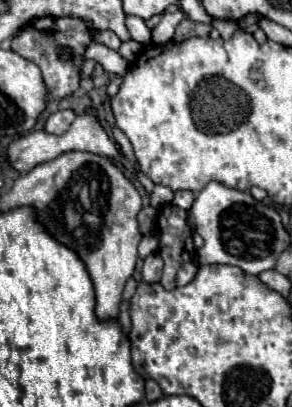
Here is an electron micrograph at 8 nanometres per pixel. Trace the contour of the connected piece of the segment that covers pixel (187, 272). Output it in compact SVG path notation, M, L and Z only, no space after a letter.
M185 262L185 264L181 264L181 268L179 268L179 272L177 272L177 286L185 286L185 284L189 284L189 282L195 278L197 270L199 270L199 266L193 264L193 262Z

